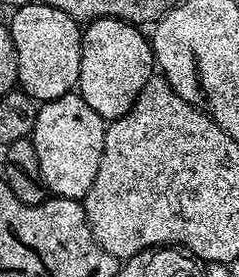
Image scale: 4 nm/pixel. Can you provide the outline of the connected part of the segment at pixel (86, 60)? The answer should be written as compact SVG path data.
M96 19L94 23L84 28L81 36L81 68L77 87L83 101L99 113L99 117L112 121L123 117L131 109L131 105L139 97L143 85L147 85L150 75L155 71L153 49L148 38L140 35L138 28L131 23L124 23L118 19Z

